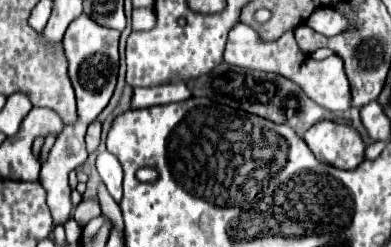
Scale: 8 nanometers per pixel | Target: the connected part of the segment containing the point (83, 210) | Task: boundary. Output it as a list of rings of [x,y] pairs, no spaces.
[[[88,200],[88,202],[80,202],[76,208],[80,208],[80,228],[84,228],[92,218],[100,216],[100,204],[96,200]]]

